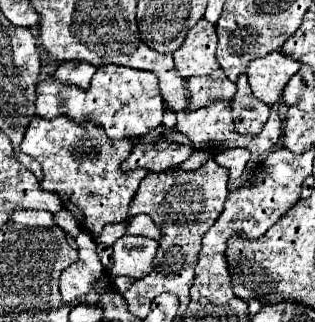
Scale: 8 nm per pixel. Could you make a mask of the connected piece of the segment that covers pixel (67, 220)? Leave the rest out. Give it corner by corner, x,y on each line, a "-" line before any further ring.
60,210
54,218
56,218
56,226
60,226
68,236
72,236
72,238
76,238
76,236
78,236
80,226
76,224
74,216
72,216
68,210

